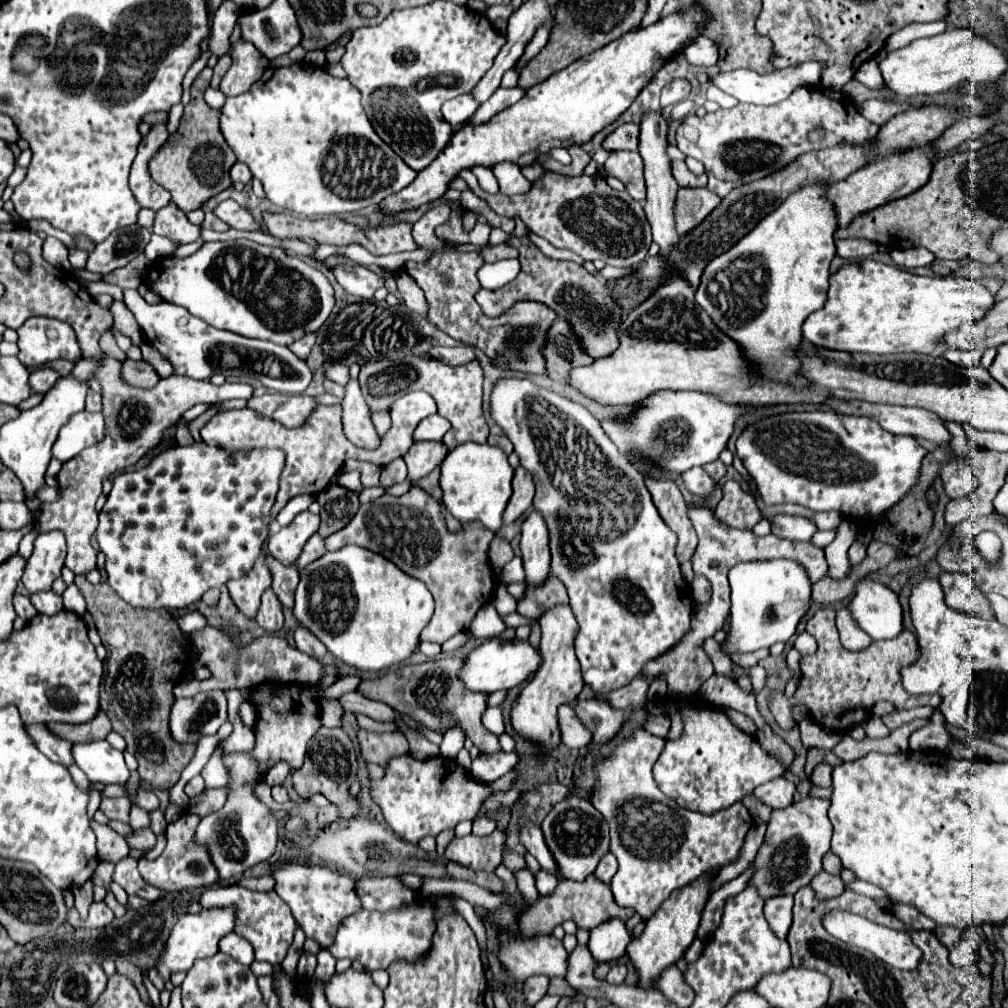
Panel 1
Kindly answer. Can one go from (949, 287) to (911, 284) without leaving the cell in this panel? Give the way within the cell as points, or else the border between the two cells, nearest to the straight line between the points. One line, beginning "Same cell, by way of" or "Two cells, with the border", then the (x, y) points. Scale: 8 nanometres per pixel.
Same cell, by way of (930, 291)

